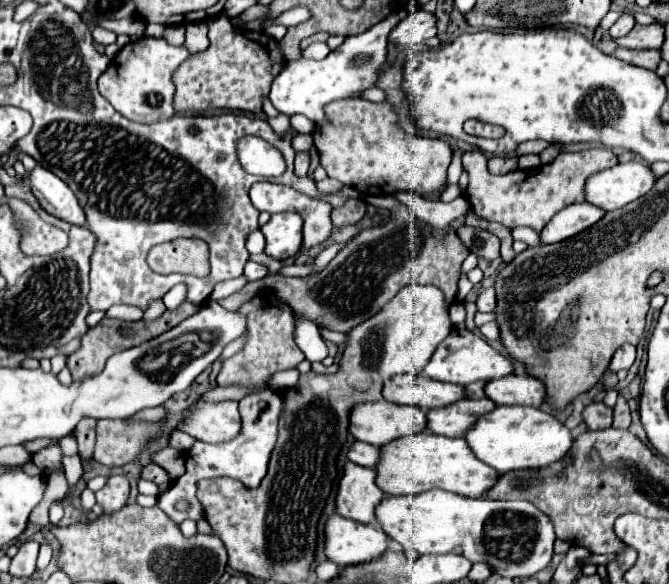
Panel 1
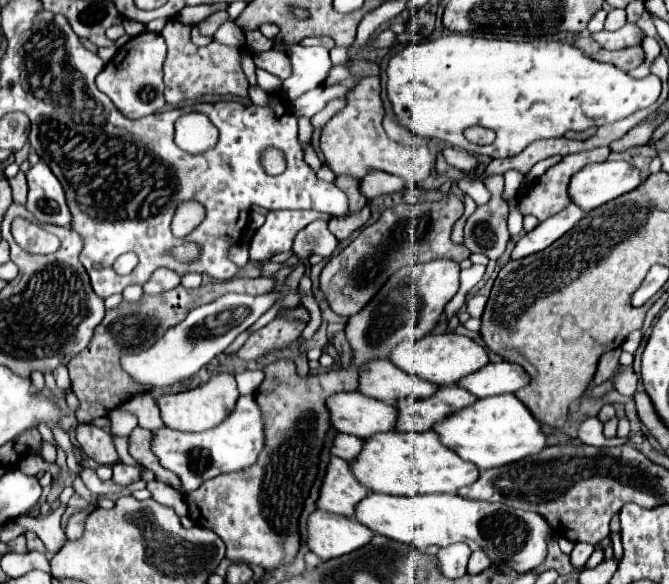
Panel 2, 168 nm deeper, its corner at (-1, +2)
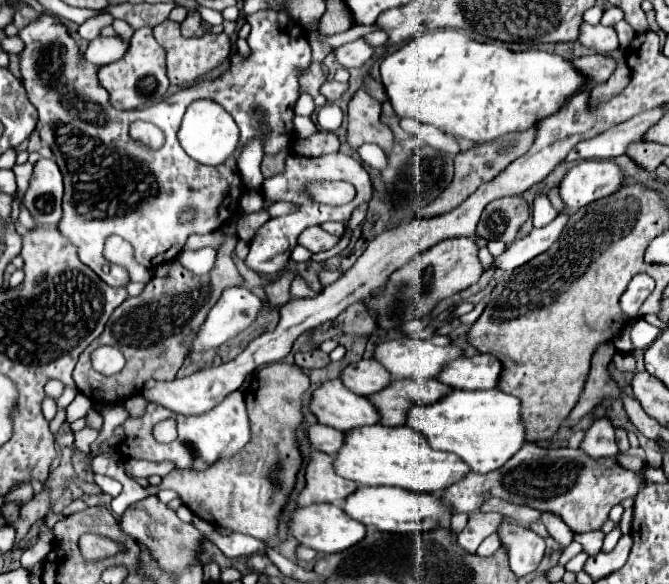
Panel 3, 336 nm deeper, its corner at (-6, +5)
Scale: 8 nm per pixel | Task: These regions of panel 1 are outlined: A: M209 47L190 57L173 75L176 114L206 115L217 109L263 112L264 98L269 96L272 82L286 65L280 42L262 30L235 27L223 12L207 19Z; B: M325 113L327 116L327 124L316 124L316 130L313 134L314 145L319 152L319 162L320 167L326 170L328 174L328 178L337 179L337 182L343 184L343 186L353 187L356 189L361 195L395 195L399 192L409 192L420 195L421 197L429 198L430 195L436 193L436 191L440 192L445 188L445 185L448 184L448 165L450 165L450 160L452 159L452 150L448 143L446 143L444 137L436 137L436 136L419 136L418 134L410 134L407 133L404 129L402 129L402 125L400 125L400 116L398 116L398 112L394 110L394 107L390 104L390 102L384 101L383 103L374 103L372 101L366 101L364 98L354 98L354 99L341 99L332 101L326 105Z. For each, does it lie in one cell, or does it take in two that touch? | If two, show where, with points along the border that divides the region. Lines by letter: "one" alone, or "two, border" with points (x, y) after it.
A: one
B: one

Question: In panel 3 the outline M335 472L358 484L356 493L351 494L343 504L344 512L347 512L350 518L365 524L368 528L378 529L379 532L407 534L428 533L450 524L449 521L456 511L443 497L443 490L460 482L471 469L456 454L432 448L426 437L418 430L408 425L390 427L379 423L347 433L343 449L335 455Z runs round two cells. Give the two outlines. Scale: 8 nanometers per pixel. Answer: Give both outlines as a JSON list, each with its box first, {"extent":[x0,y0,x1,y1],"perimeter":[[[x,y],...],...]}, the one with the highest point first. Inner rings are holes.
[{"extent":[335,423,471,494],"perimeter":[[[379,423],[350,430],[347,433],[343,449],[335,455],[335,472],[347,480],[356,482],[358,487],[397,486],[412,492],[442,494],[443,490],[464,479],[471,469],[456,454],[432,448],[426,437],[418,430],[408,425],[390,427]]]},{"extent":[343,486,456,534],"perimeter":[[[397,486],[358,487],[356,493],[347,498],[343,509],[350,518],[368,528],[396,534],[428,533],[443,529],[450,524],[451,517],[456,513],[442,494],[412,492]]]}]

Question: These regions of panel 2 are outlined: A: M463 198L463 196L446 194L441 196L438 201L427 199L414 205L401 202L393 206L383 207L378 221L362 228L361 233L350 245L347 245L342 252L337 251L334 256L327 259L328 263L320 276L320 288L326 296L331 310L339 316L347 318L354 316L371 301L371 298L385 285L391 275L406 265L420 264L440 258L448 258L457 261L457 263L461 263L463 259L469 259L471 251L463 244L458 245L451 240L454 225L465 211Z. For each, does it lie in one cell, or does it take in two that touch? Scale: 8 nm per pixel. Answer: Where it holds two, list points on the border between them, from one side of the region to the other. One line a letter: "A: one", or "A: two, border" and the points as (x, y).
A: one

